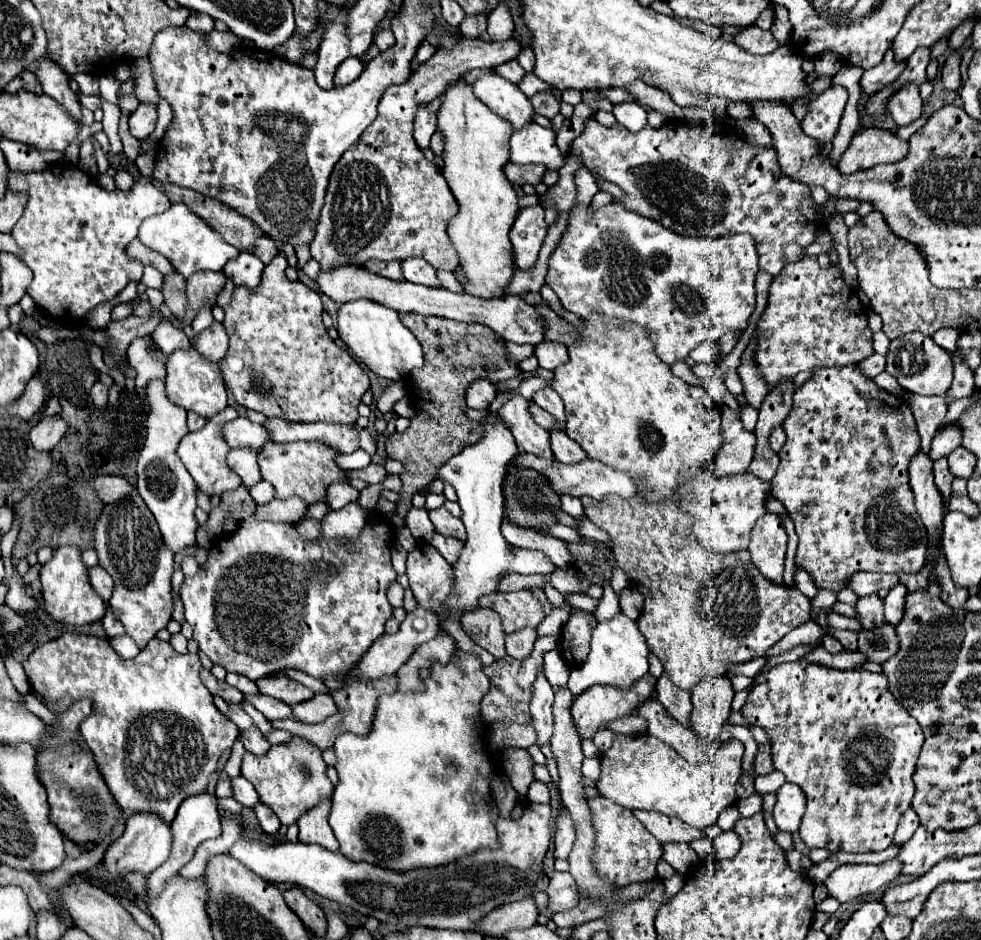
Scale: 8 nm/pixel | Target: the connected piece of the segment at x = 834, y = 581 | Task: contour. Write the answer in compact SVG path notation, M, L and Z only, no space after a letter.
M847 364L847 366L817 366L813 370L813 376L793 394L793 408L789 412L789 416L783 422L783 428L787 432L787 442L779 452L781 464L777 468L777 474L771 482L771 494L773 498L777 498L781 504L785 504L787 512L791 514L793 522L795 522L795 530L799 536L799 548L797 548L797 556L795 562L797 567L795 572L796 587L805 594L810 600L817 594L817 588L831 588L835 592L839 592L845 584L845 580L859 572L917 572L923 568L925 564L925 550L927 550L927 532L925 526L915 510L915 502L913 502L913 494L911 494L911 486L909 486L909 462L913 460L913 456L919 452L919 434L917 434L917 424L913 420L913 414L908 404L897 398L891 392L885 392L883 388L879 388L871 378L867 378L859 364Z

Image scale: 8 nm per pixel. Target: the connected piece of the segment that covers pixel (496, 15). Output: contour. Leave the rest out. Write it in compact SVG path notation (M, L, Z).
M499 2L499 6L489 14L487 32L493 42L509 40L513 36L513 16L505 2Z

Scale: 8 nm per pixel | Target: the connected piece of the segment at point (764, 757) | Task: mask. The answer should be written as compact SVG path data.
M757 726L751 728L757 744L759 744L759 750L757 750L757 758L755 758L755 772L757 774L771 774L775 770L773 766L773 760L771 760L771 744L767 742L767 736L763 734L763 730L759 730Z

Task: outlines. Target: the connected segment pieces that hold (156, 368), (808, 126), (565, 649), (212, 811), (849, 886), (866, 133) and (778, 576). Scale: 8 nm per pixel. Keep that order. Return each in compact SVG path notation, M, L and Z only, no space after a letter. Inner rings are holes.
M151 336L135 338L129 344L127 358L129 358L129 366L137 372L135 376L137 388L147 386L149 380L163 380L167 374L167 368L165 368L167 354L153 342Z
M831 86L827 92L811 98L807 116L801 122L801 128L807 136L821 140L821 143L826 145L826 152L821 152L824 157L832 150L833 136L837 132L845 102L847 90L841 86Z
M575 610L571 614L569 622L563 626L563 630L561 630L563 640L559 642L559 650L571 668L585 662L585 658L589 654L591 630L595 628L595 624L597 624L597 618L591 612Z
M207 790L201 794L193 794L187 796L179 810L173 824L173 846L171 846L171 856L167 862L163 862L155 872L151 872L151 890L163 890L163 882L167 882L167 878L175 876L195 854L197 846L209 838L219 838L221 836L221 822L219 822L219 812L217 812L217 802L219 798L215 794L209 794Z
M897 858L871 866L871 864L845 864L839 866L831 876L825 880L829 896L837 898L839 902L849 902L863 894L877 892L885 884L893 882L901 872L901 862Z
M867 128L857 132L841 156L837 170L843 174L855 174L859 170L873 168L877 164L899 162L909 154L909 142L901 140L891 130Z
M763 514L753 530L751 530L751 542L749 552L753 564L763 572L765 578L771 578L773 582L783 580L783 560L785 560L785 548L787 548L787 534L783 528L783 522L777 514Z

